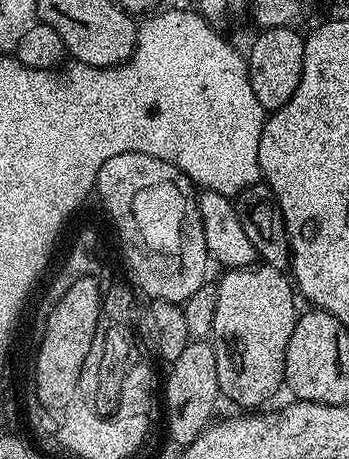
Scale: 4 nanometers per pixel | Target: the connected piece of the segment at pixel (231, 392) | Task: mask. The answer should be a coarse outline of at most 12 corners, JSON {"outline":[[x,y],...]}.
{"outline":[[261,262],[215,284],[224,399],[257,410],[285,383],[295,288]]}

